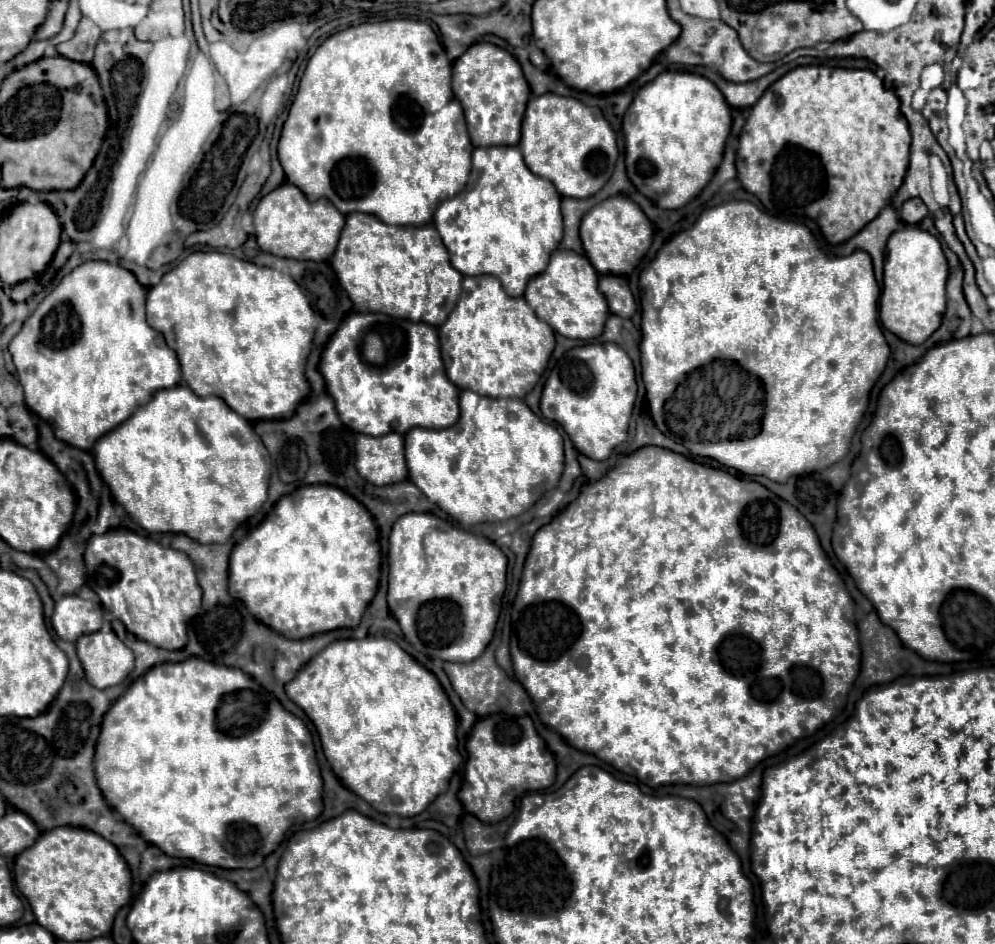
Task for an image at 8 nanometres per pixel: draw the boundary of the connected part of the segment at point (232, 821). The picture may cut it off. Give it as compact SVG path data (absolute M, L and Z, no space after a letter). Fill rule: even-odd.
M188 658L184 662L166 662L150 668L142 678L134 680L132 686L110 706L110 710L104 714L102 730L96 744L96 780L98 788L102 790L106 802L150 844L158 846L164 854L172 858L188 858L200 864L208 866L220 866L220 868L258 868L264 858L276 850L276 846L284 840L286 830L292 824L310 822L322 812L322 776L316 762L314 742L312 734L306 728L306 724L296 718L294 714L286 712L284 706L268 694L256 680L252 680L248 674L244 674L238 668L218 666L212 662L206 662L202 658ZM282 774L290 774L290 784L282 788Z

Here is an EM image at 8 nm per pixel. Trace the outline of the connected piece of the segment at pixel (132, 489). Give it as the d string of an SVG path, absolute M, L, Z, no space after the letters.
M184 384L154 392L148 404L136 408L128 420L96 442L94 460L112 496L136 524L148 532L184 534L200 544L228 542L232 532L252 518L268 496L270 458L252 422L230 410L224 400L200 398Z

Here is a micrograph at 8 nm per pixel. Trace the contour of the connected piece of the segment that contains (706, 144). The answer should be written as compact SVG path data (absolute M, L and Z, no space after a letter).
M690 72L658 74L638 90L622 120L628 180L658 208L686 206L708 186L720 166L730 124L730 106L710 80Z

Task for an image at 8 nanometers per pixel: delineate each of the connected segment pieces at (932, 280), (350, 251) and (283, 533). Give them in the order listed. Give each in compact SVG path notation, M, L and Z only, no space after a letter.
M904 226L888 240L888 256L884 264L880 322L886 330L908 344L922 344L940 324L946 310L946 278L948 262L940 242L918 226Z
M374 214L346 216L332 268L348 292L356 312L382 312L386 316L440 326L460 296L462 274L452 268L448 252L432 224L390 226Z
M312 484L312 486L300 486L292 494L282 496L276 502L274 510L266 516L266 520L246 540L242 540L240 544L234 546L234 550L230 554L230 596L242 600L248 608L248 612L258 622L270 626L272 630L276 630L278 634L282 634L290 640L302 640L302 638L310 638L314 634L330 632L336 628L356 628L368 602L376 594L376 586L378 586L376 574L380 574L380 546L378 546L378 528L376 528L372 514L358 500L354 500L352 496L342 492L340 488L334 488L328 484Z

